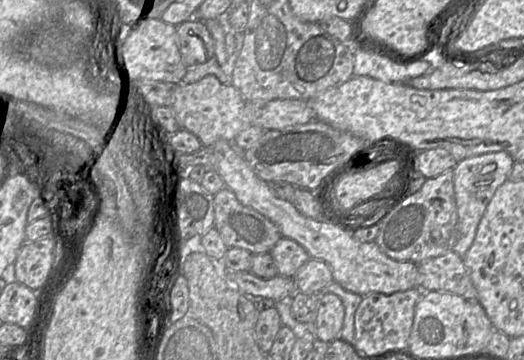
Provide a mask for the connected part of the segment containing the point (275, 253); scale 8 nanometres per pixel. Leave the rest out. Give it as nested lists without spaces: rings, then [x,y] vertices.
[[[281,237],[269,253],[273,258],[278,275],[290,278],[293,278],[298,269],[310,259],[304,247],[286,237]]]

